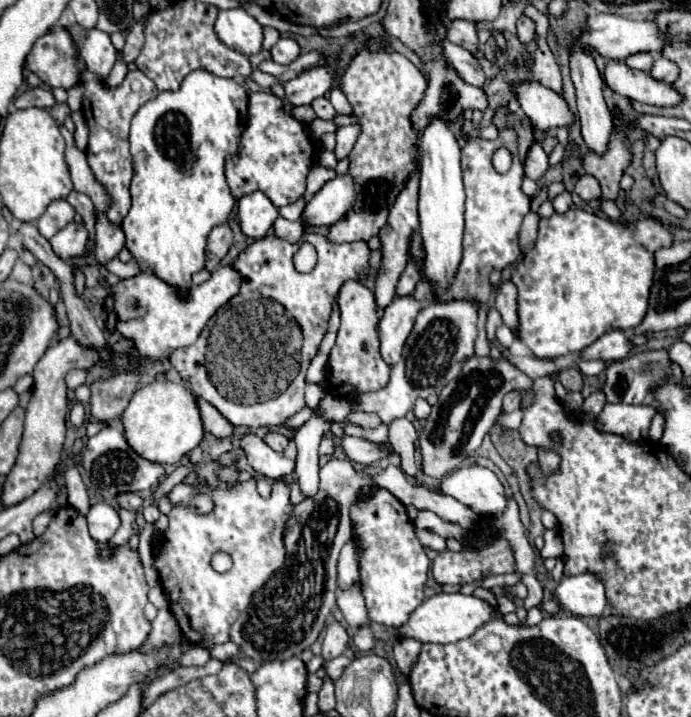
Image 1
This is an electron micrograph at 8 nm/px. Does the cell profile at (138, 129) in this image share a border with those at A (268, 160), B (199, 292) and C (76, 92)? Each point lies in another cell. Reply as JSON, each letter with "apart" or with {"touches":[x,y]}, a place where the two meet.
{"A":{"touches":[236,149]},"B":{"touches":[170,285]},"C":"apart"}

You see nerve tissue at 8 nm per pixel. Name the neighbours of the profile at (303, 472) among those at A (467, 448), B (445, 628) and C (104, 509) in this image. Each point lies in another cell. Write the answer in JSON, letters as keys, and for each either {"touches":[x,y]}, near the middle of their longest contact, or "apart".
{"A":"apart","B":"apart","C":"apart"}

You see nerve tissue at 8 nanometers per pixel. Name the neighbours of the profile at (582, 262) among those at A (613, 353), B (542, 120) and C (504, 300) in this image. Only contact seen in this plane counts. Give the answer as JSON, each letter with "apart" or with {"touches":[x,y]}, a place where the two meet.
{"A":{"touches":[602,335]},"B":"apart","C":{"touches":[516,302]}}

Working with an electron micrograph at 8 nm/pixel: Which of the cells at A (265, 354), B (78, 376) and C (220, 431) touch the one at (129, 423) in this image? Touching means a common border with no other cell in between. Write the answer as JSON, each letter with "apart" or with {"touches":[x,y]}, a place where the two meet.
{"A":{"touches":[189,386]},"B":"apart","C":{"touches":[199,414]}}

